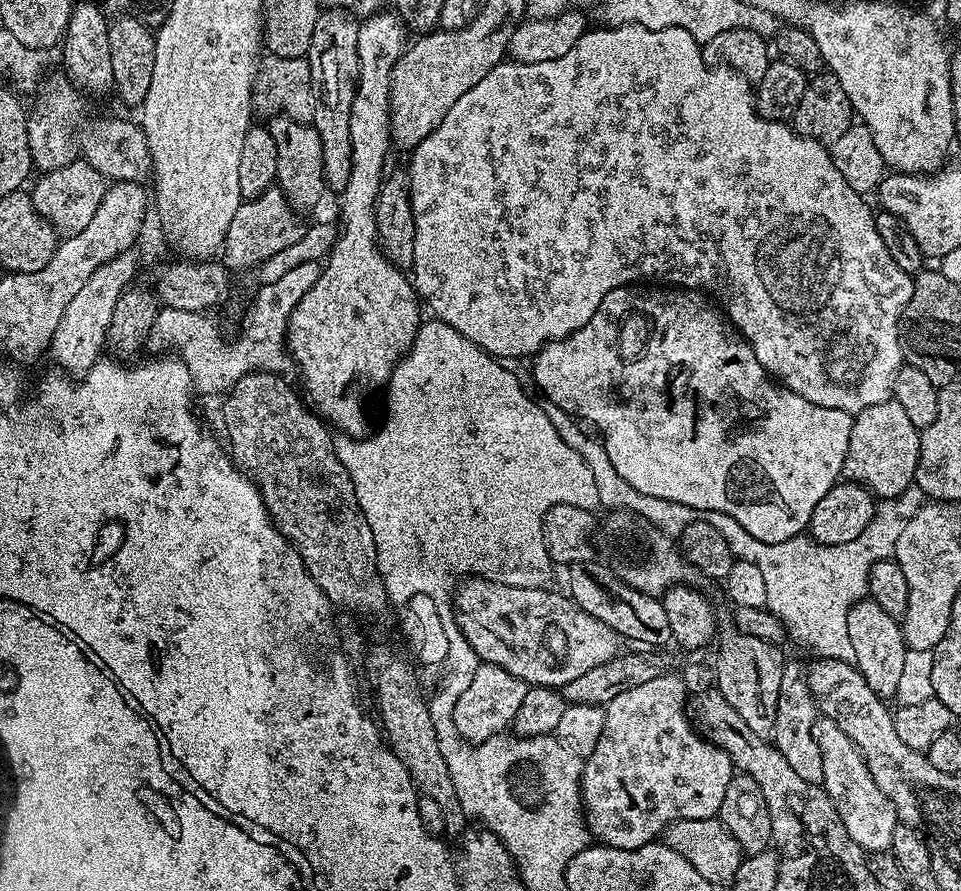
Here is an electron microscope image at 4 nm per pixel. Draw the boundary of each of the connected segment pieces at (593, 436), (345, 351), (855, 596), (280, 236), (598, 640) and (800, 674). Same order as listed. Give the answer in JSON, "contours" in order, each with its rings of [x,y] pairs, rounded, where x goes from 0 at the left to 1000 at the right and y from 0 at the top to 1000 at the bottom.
{"contours":[[[[563,448],[561,450],[562,459],[568,469],[571,470],[576,483],[581,484],[581,489],[597,505],[602,513],[613,523],[614,530],[618,533],[619,544],[622,545],[624,566],[627,569],[645,572],[647,570],[656,574],[653,576],[673,584],[683,593],[687,593],[694,602],[706,604],[714,590],[726,582],[726,577],[720,569],[710,568],[709,565],[693,563],[660,551],[657,545],[639,526],[639,521],[635,517],[635,512],[631,507],[629,495],[617,475],[605,474],[600,468],[585,460],[583,456],[578,456],[571,449]]],[[[396,11],[390,18],[382,19],[375,27],[375,37],[373,38],[373,65],[375,66],[375,82],[373,83],[373,92],[370,93],[370,104],[368,105],[368,114],[364,119],[364,168],[366,169],[366,185],[364,186],[364,200],[360,204],[360,209],[353,217],[354,220],[354,242],[358,248],[353,248],[352,264],[350,270],[345,274],[345,281],[341,284],[335,296],[333,311],[327,316],[327,321],[323,321],[318,325],[318,330],[306,343],[306,348],[300,354],[300,370],[298,374],[298,394],[302,401],[303,407],[308,407],[308,413],[312,416],[312,426],[316,430],[314,434],[314,444],[320,457],[334,471],[340,474],[351,486],[375,492],[384,484],[383,471],[379,468],[379,440],[375,435],[380,435],[381,439],[387,440],[390,435],[399,437],[407,424],[408,418],[412,413],[412,407],[425,396],[429,391],[429,385],[433,378],[433,373],[439,363],[439,354],[437,355],[437,346],[439,350],[439,341],[435,336],[434,324],[424,314],[421,306],[417,304],[413,297],[407,292],[402,291],[398,285],[395,277],[391,275],[391,223],[395,215],[396,205],[402,198],[400,191],[400,174],[406,167],[406,83],[410,79],[410,74],[414,70],[414,65],[420,59],[422,53],[422,44],[420,45],[420,36],[422,37],[422,28],[411,12]]],[[[949,542],[939,554],[913,565],[909,581],[893,604],[869,613],[853,611],[837,599],[812,609],[792,608],[753,574],[737,574],[730,581],[761,613],[765,627],[785,633],[792,641],[797,680],[815,697],[822,718],[839,723],[854,740],[890,747],[892,738],[883,712],[883,687],[902,668],[904,641],[908,634],[931,623],[935,600],[963,563],[960,550]]],[[[290,210],[278,211],[268,222],[254,224],[239,248],[239,258],[235,258],[231,279],[233,300],[238,303],[270,301],[271,295],[277,290],[289,285],[289,281],[298,281],[298,276],[310,272],[316,265],[317,253],[312,251],[311,246],[313,247],[313,244],[301,233],[300,223],[296,221]]],[[[487,649],[480,655],[483,657],[475,664],[473,704],[478,705],[485,721],[489,721],[489,725],[503,744],[513,745],[535,756],[535,761],[539,761],[544,768],[583,774],[597,761],[613,755],[618,747],[635,743],[646,731],[646,715],[642,714],[639,707],[635,707],[631,698],[622,698],[617,691],[610,689],[610,685],[602,682],[594,668],[586,663],[570,664],[569,659],[527,658],[498,649]]],[[[817,744],[814,752],[814,770],[810,774],[810,797],[805,801],[805,819],[801,831],[807,836],[814,851],[818,851],[819,857],[835,872],[835,878],[856,881],[855,844],[851,842],[851,833],[847,828],[850,807],[851,791],[841,769],[838,746]]]]}

